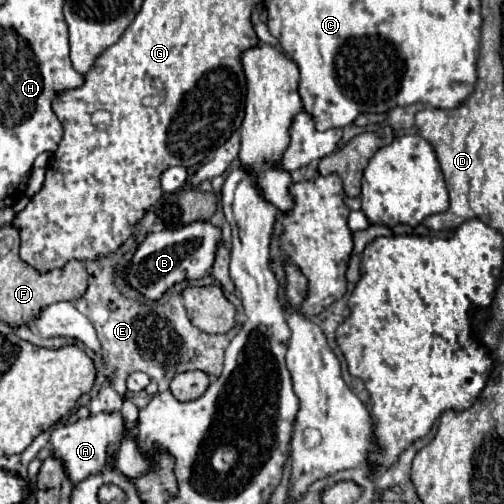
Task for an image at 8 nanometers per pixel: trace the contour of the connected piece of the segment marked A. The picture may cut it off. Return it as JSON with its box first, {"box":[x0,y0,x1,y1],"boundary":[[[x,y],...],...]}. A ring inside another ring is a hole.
{"box":[50,412,126,484],"boundary":[[[100,412],[96,416],[90,414],[84,420],[76,420],[74,424],[62,424],[54,428],[50,442],[54,448],[54,456],[64,462],[68,478],[72,480],[72,484],[78,484],[84,478],[92,474],[100,474],[114,466],[120,444],[126,438],[124,432],[126,432],[126,422],[122,412]]]}

